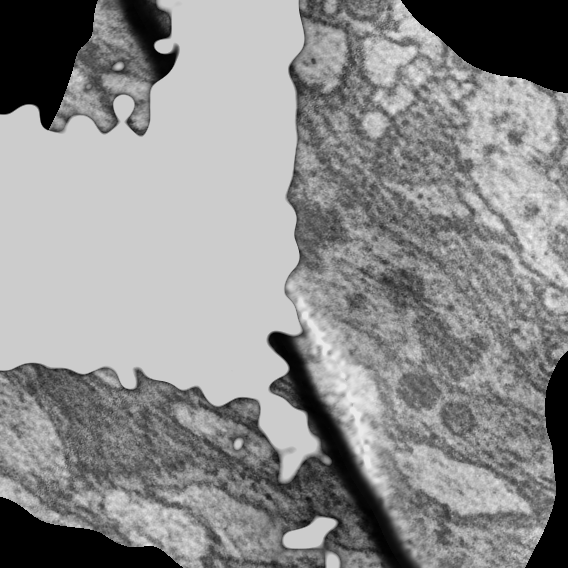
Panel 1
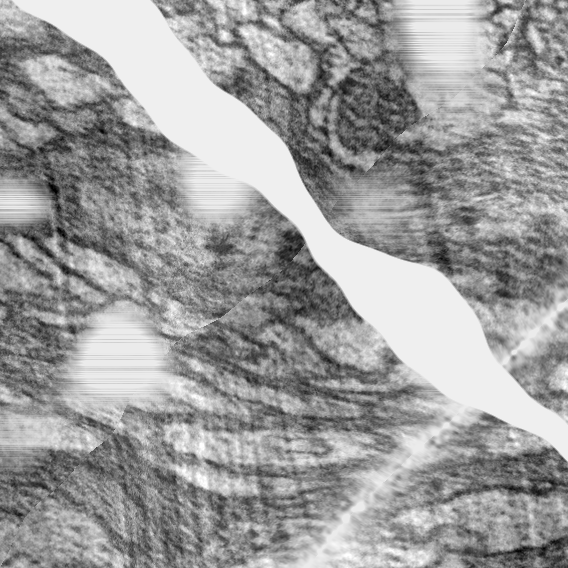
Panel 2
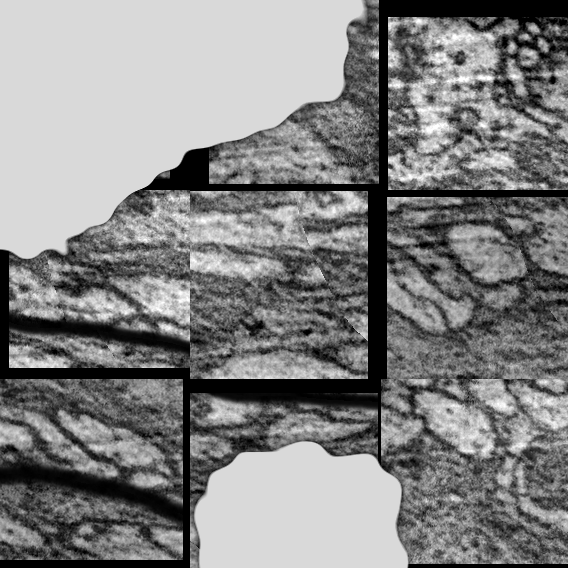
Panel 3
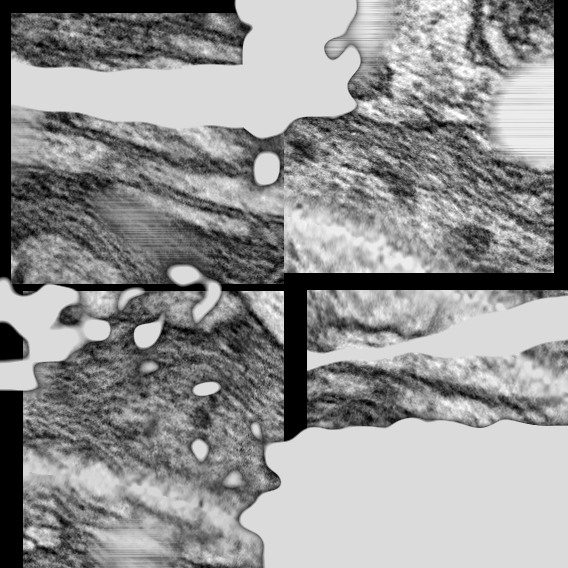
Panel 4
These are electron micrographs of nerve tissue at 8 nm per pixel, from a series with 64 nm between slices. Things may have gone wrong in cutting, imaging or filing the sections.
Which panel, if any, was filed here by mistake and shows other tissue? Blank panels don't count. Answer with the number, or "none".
none

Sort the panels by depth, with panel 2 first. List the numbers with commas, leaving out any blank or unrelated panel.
2, 3, 4, 1

